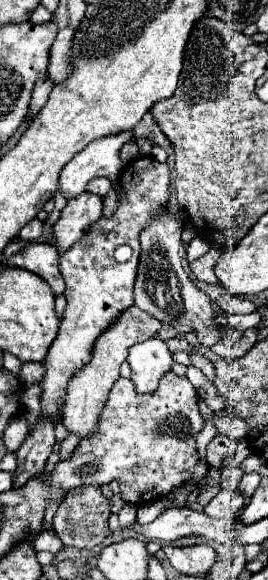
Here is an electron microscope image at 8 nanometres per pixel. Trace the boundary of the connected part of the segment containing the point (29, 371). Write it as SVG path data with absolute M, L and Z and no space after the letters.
M25 362L21 368L21 380L25 386L31 386L35 382L39 382L45 374L45 366L41 362Z

